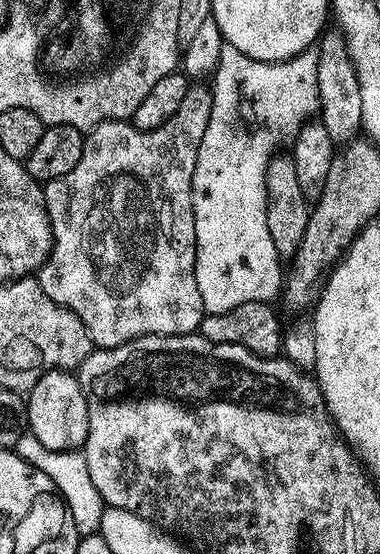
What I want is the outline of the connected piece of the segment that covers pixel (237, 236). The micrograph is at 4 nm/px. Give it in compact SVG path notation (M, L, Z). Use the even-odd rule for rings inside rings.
M224 44L221 48L219 64L215 67L213 81L215 86L210 87L211 111L209 112L209 124L205 124L205 136L201 136L201 144L197 148L197 164L193 168L193 184L191 185L191 199L193 200L193 216L195 217L195 275L197 276L197 288L201 292L201 304L208 314L217 312L229 312L229 308L237 308L237 304L249 304L250 302L274 303L280 297L285 285L285 270L281 267L281 259L277 256L277 248L273 248L273 240L269 236L269 224L267 223L267 184L265 174L271 164L271 159L280 153L279 145L290 143L295 134L312 121L319 113L319 89L317 88L317 60L318 53L308 48L300 54L285 60L284 62L262 62L253 60L237 48Z

